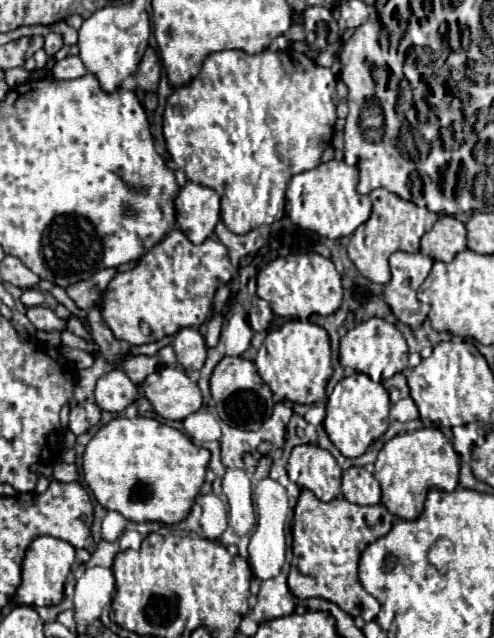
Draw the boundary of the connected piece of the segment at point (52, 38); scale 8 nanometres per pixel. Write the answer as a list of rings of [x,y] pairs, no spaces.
[[[49,33],[49,35],[45,37],[45,45],[43,45],[43,49],[45,49],[47,55],[55,55],[61,47],[63,47],[63,39],[61,39],[61,35],[57,35],[57,33]]]

